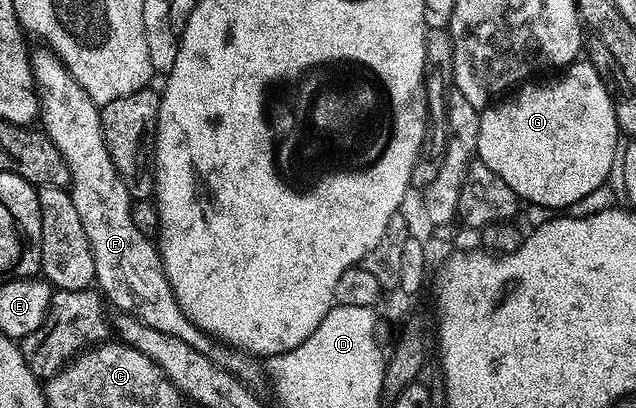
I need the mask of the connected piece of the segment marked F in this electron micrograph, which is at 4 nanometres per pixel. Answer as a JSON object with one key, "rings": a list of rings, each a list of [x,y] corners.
{"rings":[[[32,48],[30,55],[35,89],[39,92],[41,129],[55,144],[57,151],[61,151],[69,167],[69,192],[73,207],[77,207],[77,215],[81,215],[81,227],[85,227],[89,247],[93,251],[98,292],[112,306],[115,304],[122,314],[136,317],[155,331],[165,331],[165,335],[177,335],[177,339],[189,343],[189,347],[197,347],[201,355],[213,359],[213,363],[232,373],[244,384],[258,386],[258,381],[265,377],[260,358],[232,349],[222,341],[210,337],[208,333],[198,329],[179,306],[173,287],[169,285],[169,279],[163,270],[163,260],[159,258],[156,242],[141,235],[141,231],[137,231],[137,227],[133,225],[133,198],[105,147],[99,118],[100,106],[95,105],[89,95],[85,95],[81,83],[73,79],[71,72],[63,66],[63,61],[52,49],[38,48]]]}

